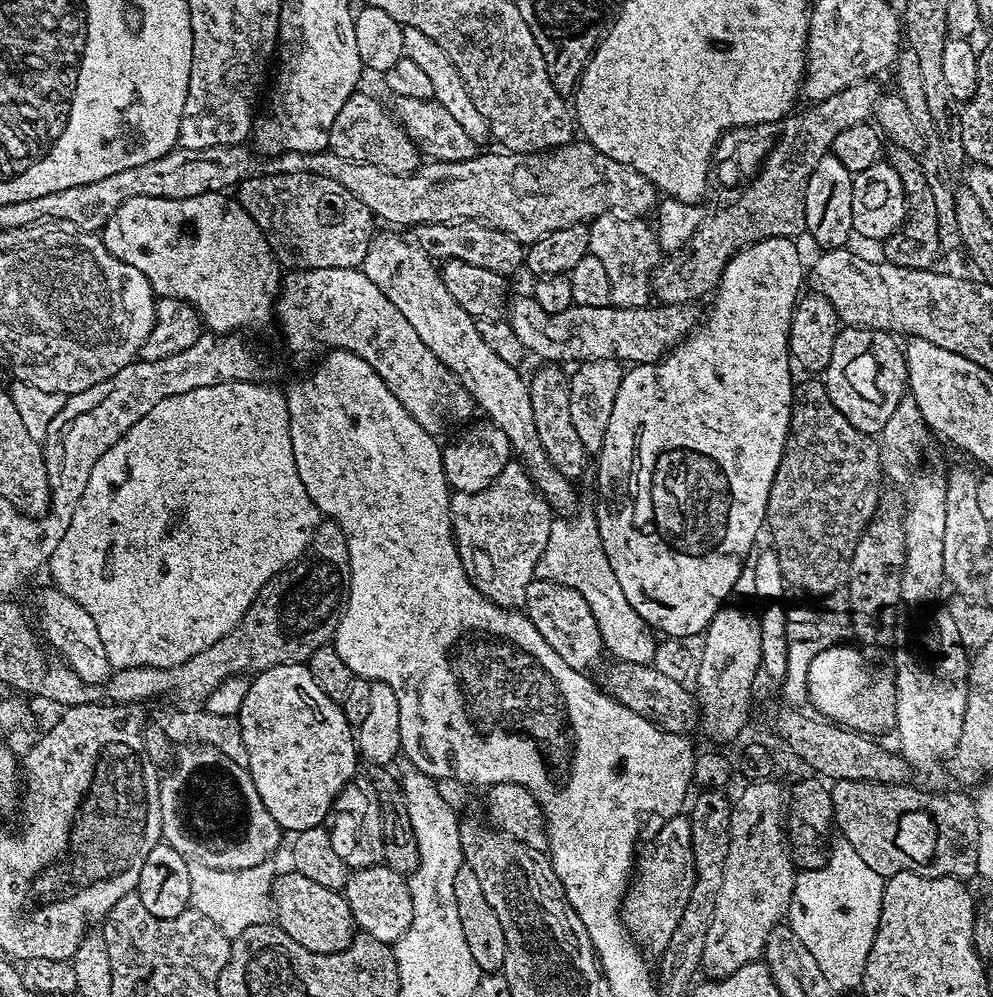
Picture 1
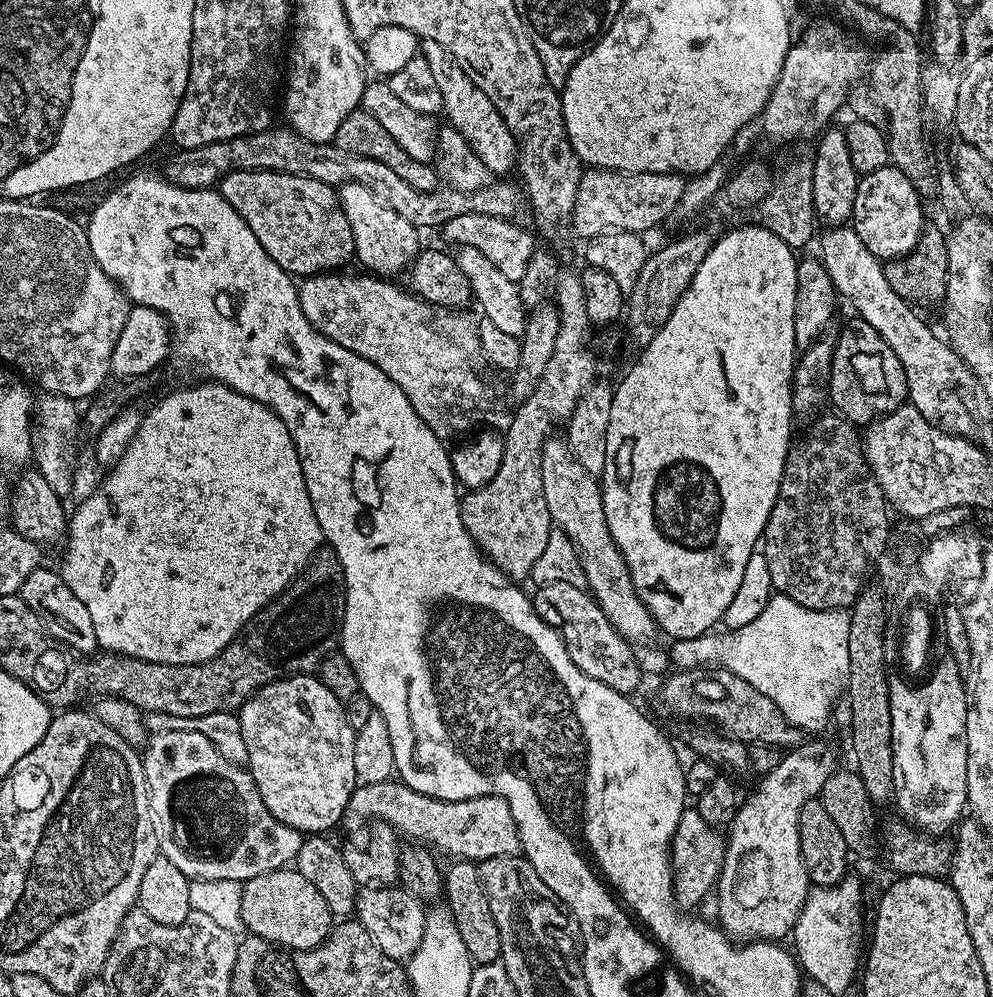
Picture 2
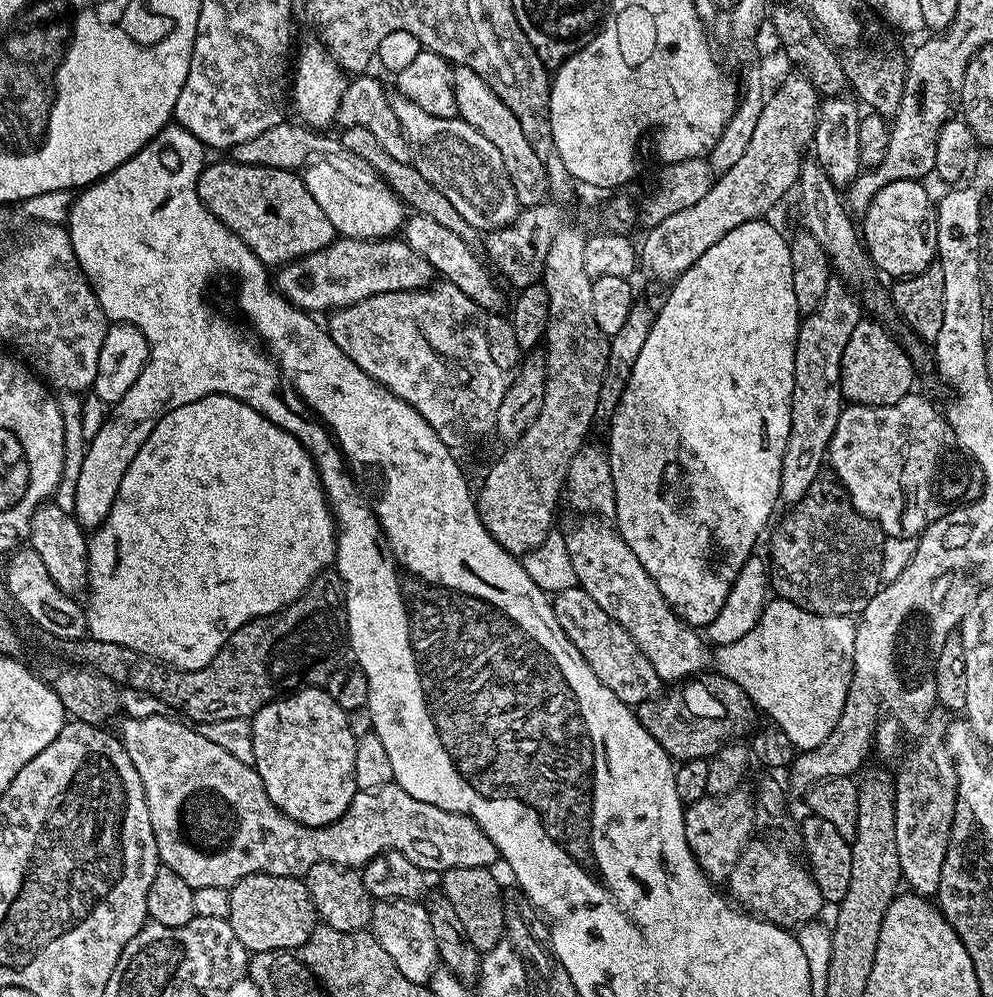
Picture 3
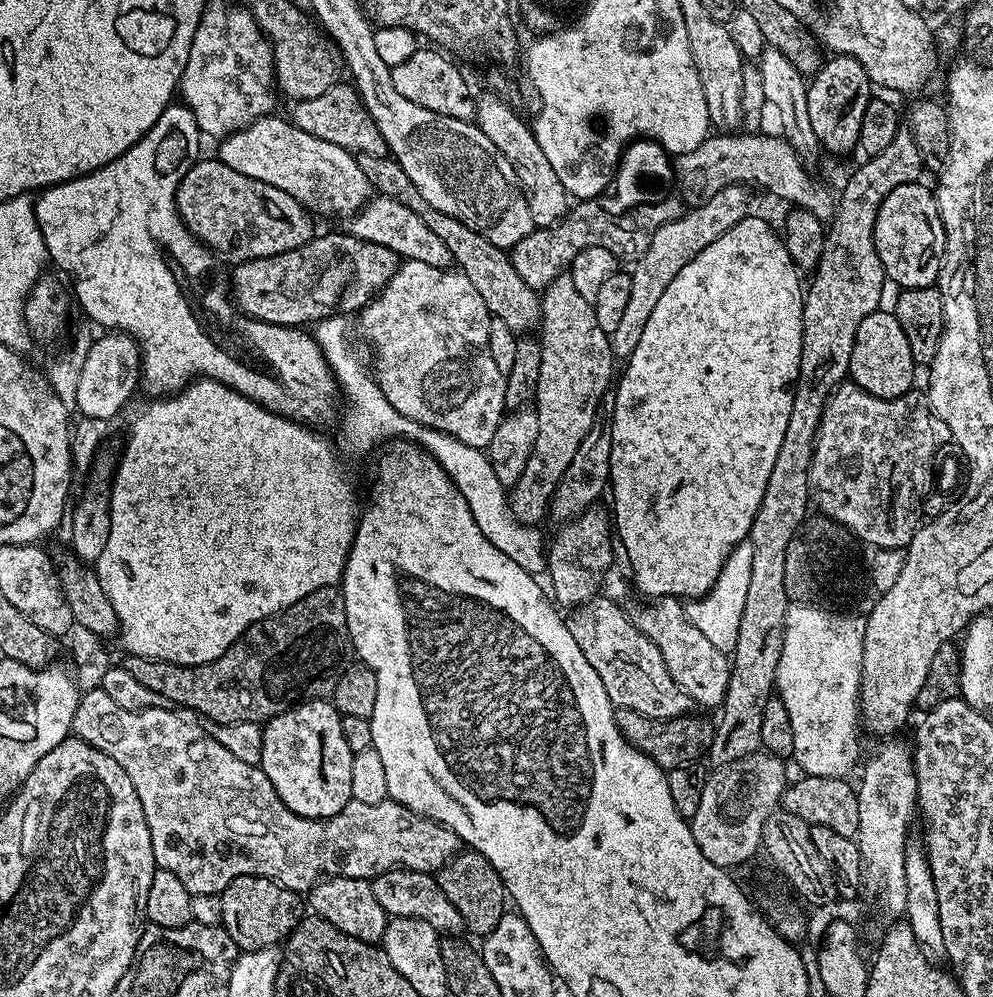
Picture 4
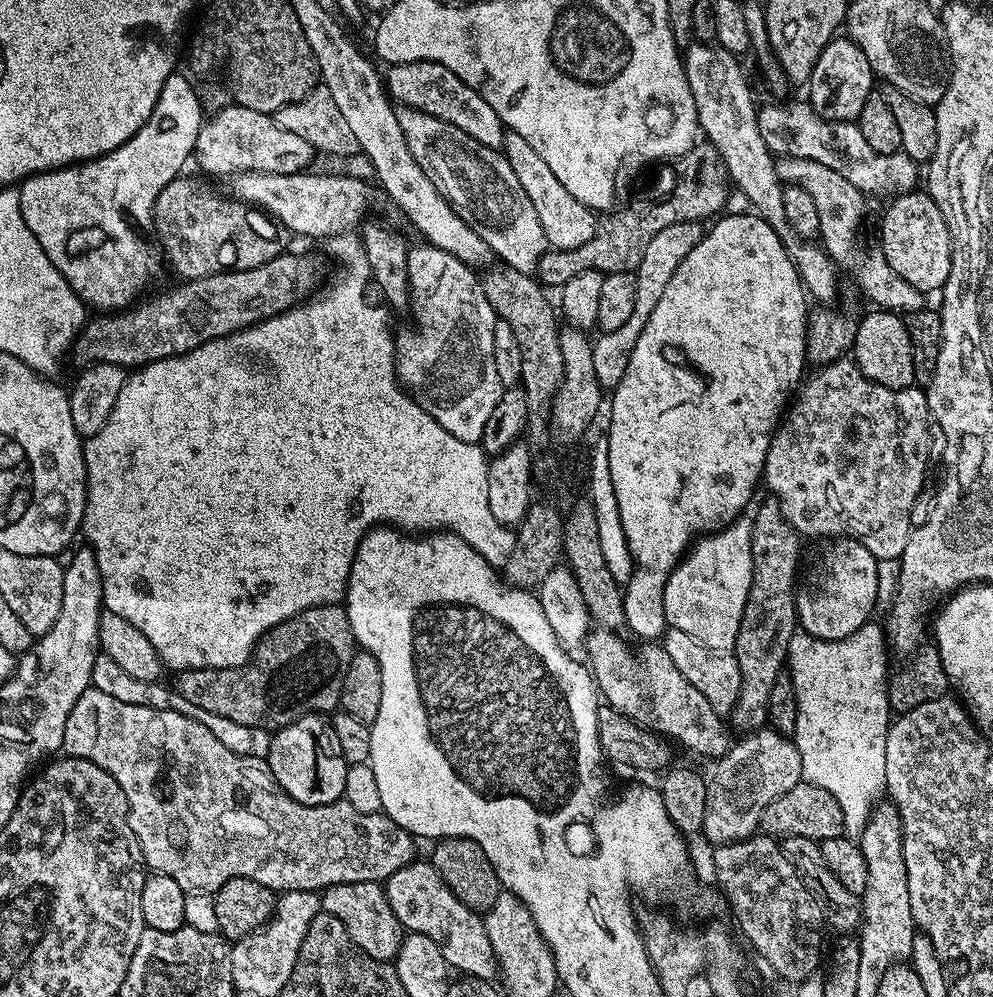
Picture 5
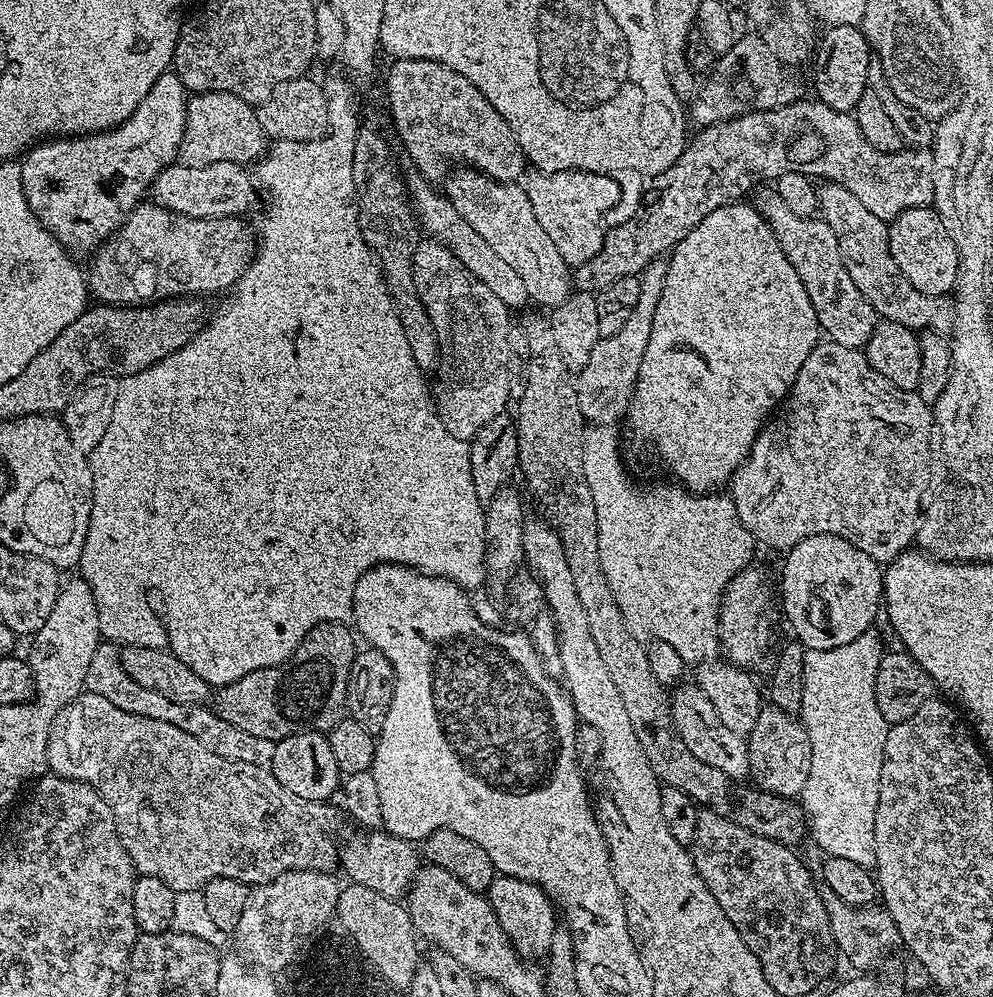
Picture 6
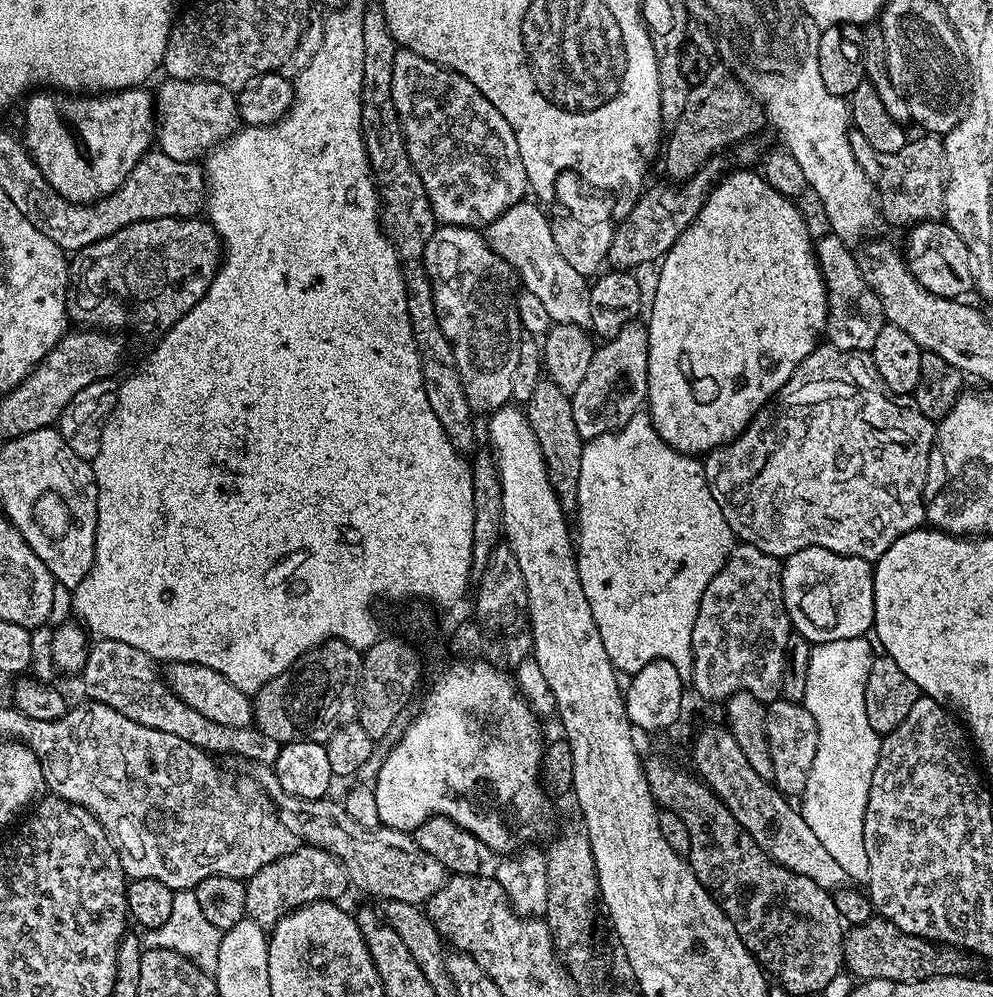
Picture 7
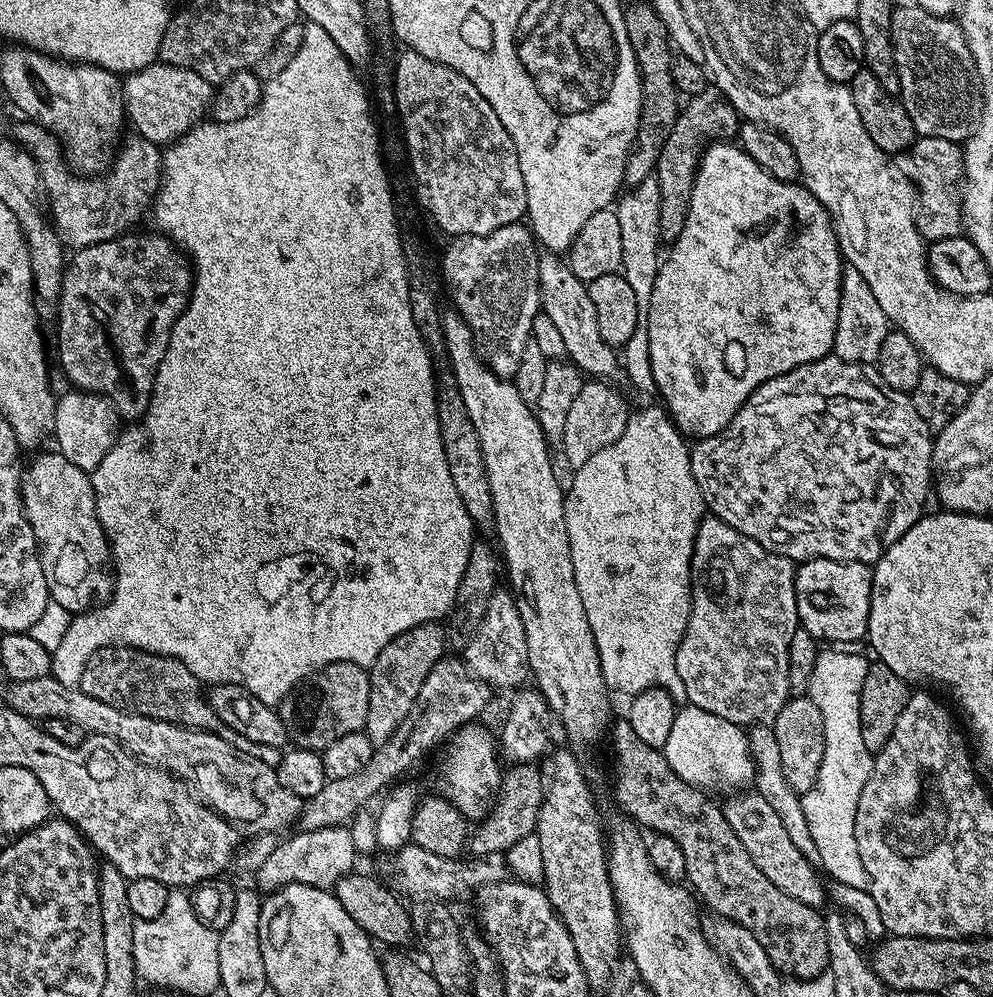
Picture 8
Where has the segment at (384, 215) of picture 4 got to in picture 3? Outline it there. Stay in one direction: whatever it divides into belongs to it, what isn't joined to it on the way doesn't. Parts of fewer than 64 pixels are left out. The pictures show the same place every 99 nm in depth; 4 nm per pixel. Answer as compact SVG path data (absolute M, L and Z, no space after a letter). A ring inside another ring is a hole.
M412 214L404 221L402 238L410 246L410 250L416 250L418 254L422 254L422 258L426 258L426 262L430 262L437 277L458 286L458 290L462 290L462 294L466 294L466 298L473 300L485 313L496 314L503 309L500 307L504 304L504 296L500 293L499 286L492 281L493 273L486 267L483 259L480 261L472 253L469 241L454 234L454 230L446 230L446 226L434 222L434 218Z

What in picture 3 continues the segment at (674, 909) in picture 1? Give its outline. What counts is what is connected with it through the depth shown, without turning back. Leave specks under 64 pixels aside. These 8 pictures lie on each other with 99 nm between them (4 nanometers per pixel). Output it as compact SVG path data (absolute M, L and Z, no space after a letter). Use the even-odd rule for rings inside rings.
M739 787L725 796L703 796L684 809L686 842L690 842L690 850L698 866L713 882L727 881L738 858L753 839L756 827L754 796L752 792L744 791L743 787Z

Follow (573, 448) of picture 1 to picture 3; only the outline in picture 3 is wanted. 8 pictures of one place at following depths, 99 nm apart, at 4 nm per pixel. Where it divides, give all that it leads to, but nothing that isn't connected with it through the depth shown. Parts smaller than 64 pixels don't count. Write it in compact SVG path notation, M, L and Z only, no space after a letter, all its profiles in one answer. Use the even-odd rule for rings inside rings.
M587 519L566 536L577 585L584 588L586 594L590 594L590 598L594 598L594 602L598 602L598 606L630 634L630 638L634 638L638 650L650 658L650 666L654 666L661 682L684 682L703 673L710 664L710 652L704 649L705 637L701 633L700 637L692 629L695 627L666 602L654 578L650 578L623 538L611 527L608 529L603 519Z

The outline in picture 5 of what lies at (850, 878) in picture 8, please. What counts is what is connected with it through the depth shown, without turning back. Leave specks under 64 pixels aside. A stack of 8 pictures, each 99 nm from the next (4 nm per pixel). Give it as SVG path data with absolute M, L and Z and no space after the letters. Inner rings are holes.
M876 622L863 624L854 634L841 640L814 638L809 632L797 630L788 647L786 674L792 679L794 694L798 698L798 722L794 739L798 754L802 754L803 783L822 786L830 790L838 806L842 806L844 830L849 837L859 837L867 825L876 795L885 791L886 738L890 723L888 706L888 652L886 632Z

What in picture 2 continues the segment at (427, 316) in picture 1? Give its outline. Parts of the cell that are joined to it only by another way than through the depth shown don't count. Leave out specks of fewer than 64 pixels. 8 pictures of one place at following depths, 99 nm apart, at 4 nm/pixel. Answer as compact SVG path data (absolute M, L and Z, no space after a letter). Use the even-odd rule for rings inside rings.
M365 184L339 185L338 197L346 222L350 222L350 230L354 234L355 259L361 260L368 267L365 269L381 278L396 278L399 272L401 275L422 250L418 229Z

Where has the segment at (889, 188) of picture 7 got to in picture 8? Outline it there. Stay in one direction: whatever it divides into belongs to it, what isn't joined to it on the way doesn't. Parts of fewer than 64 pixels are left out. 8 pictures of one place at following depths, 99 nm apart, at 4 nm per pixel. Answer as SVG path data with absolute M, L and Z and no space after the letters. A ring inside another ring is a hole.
M920 136L905 152L895 157L900 173L916 188L916 225L925 242L961 235L964 223L964 149L957 141Z

